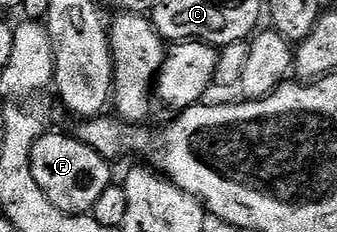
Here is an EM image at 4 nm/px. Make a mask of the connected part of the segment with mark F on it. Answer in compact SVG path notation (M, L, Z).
M46 132L39 136L39 140L35 140L35 148L31 148L31 172L34 173L35 180L39 188L43 188L43 196L47 196L47 200L51 200L51 204L55 204L55 208L64 214L85 216L92 211L95 200L99 200L99 196L103 196L103 192L114 185L113 170L109 166L112 166L110 159L99 156L95 148L87 148L87 144L80 142L72 133Z

